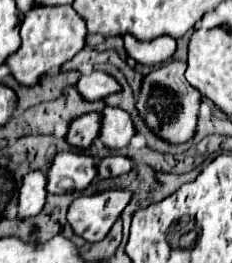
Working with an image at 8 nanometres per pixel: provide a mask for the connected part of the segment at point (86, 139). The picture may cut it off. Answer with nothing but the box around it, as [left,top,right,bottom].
[66,113,102,149]

